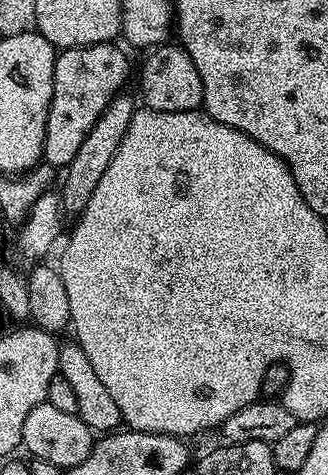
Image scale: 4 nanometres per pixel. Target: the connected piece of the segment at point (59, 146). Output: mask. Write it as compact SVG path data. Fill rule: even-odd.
M100 42L97 46L77 46L74 50L61 50L57 55L55 76L53 77L53 95L47 116L43 158L48 165L64 168L71 160L75 160L75 152L79 152L79 144L87 140L87 132L95 128L95 120L103 116L103 108L111 104L116 94L122 93L121 86L129 78L129 58L117 47L117 44Z

